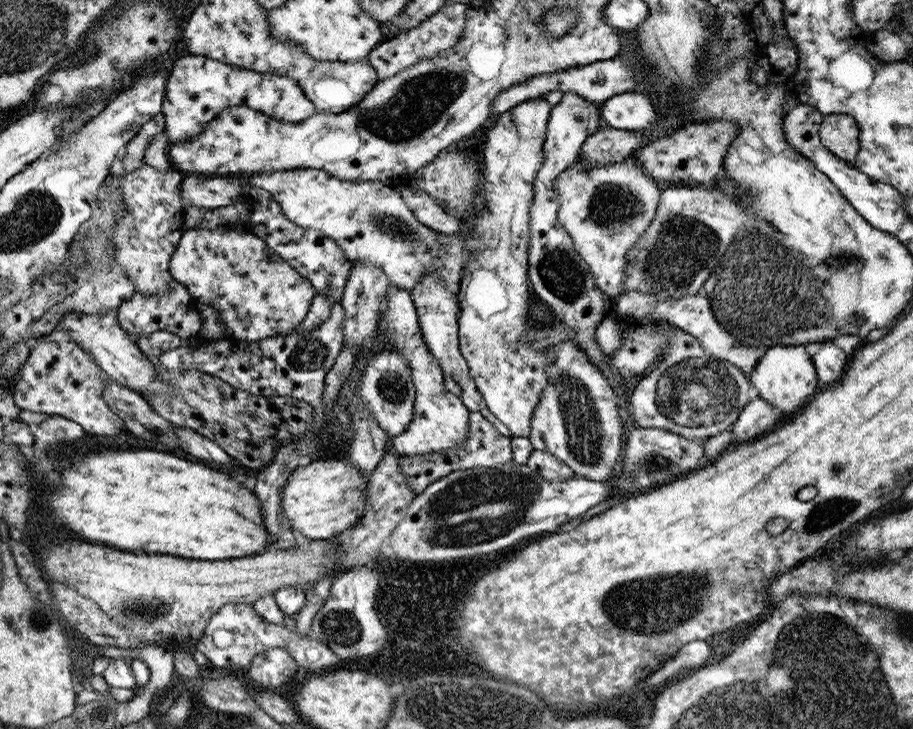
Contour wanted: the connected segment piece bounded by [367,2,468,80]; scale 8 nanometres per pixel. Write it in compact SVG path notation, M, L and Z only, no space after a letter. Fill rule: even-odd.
M456 3L448 4L442 7L440 11L433 16L424 20L417 27L412 27L407 31L398 33L395 37L389 40L384 40L367 56L370 64L374 66L377 72L378 79L386 80L392 78L396 74L400 74L402 70L410 68L416 64L420 59L435 57L440 51L452 48L457 44L458 39L461 38L466 17L467 4Z

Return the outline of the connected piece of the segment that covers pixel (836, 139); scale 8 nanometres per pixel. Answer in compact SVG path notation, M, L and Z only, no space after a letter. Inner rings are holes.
M849 114L824 116L819 128L821 143L838 158L853 165L861 147L860 130Z

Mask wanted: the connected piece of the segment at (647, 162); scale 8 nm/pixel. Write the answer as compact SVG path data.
M692 122L671 135L656 138L640 147L632 154L632 158L645 175L653 178L661 188L676 184L708 189L715 186L715 178L722 176L720 168L723 167L723 156L738 133L739 126L735 122Z

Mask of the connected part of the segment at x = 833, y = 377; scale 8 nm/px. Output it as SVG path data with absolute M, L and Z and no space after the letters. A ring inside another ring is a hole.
M825 343L811 356L816 369L817 392L824 391L844 374L850 357L834 343Z

